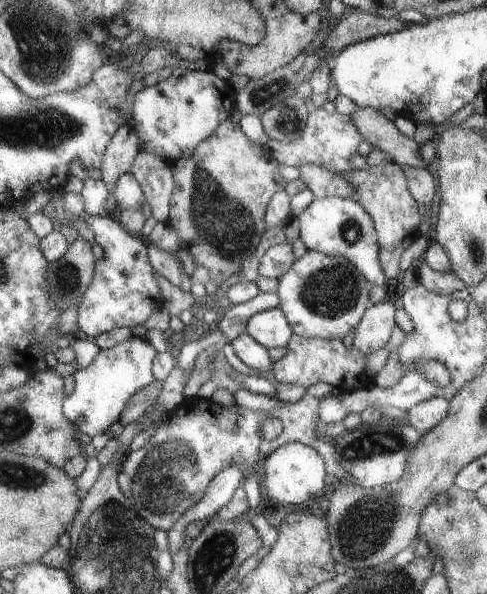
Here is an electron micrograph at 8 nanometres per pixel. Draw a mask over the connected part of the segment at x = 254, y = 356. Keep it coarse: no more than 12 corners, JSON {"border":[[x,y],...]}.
{"border":[[245,331],[229,341],[246,367],[268,376],[267,349]]}

